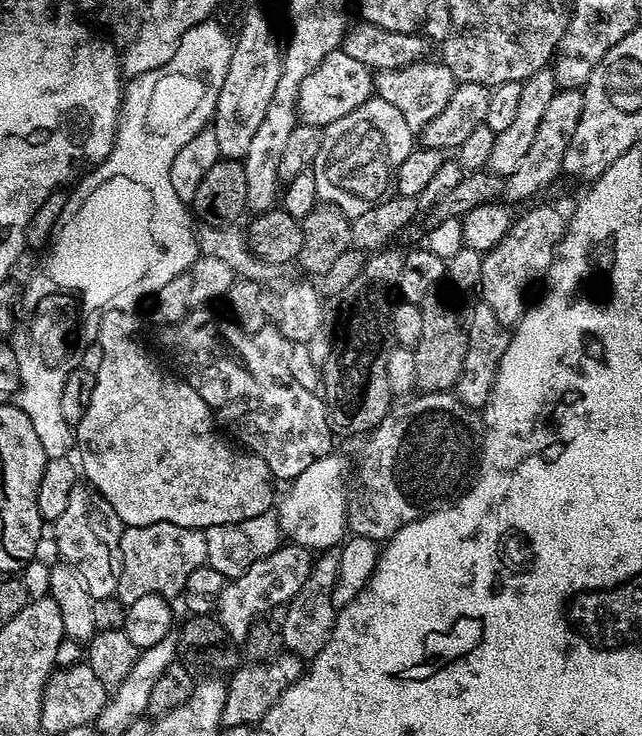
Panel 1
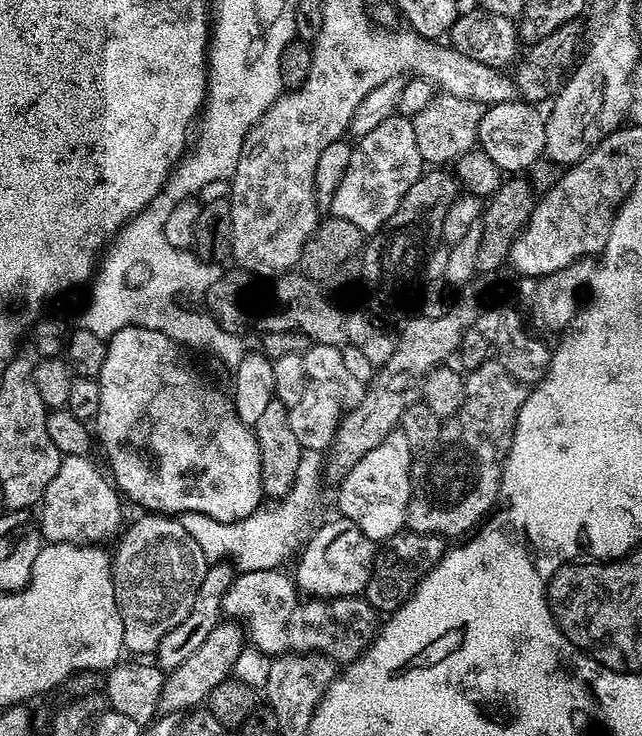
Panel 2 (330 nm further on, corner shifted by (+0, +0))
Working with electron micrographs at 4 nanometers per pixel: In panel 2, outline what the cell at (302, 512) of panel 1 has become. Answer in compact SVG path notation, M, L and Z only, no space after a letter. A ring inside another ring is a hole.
M399 430L391 432L362 462L352 467L338 485L339 511L352 520L366 534L366 538L383 542L406 525L406 514L412 489L412 461L414 453L406 434Z

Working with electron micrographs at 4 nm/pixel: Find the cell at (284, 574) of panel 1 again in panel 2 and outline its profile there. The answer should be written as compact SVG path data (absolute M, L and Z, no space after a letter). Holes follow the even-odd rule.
M343 514L337 515L337 520L326 521L309 538L294 571L296 586L308 598L335 598L363 593L377 551L377 541L366 538L354 521L347 520Z

